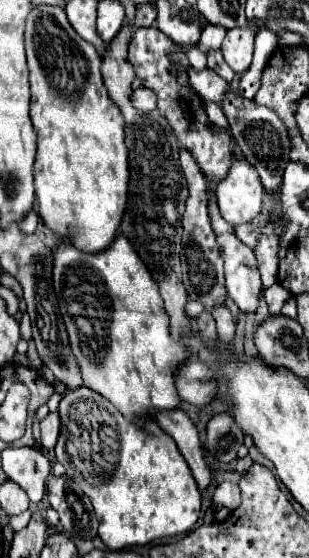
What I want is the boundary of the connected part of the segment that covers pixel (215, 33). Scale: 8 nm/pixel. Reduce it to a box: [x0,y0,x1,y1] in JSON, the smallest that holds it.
[199,25,227,53]

